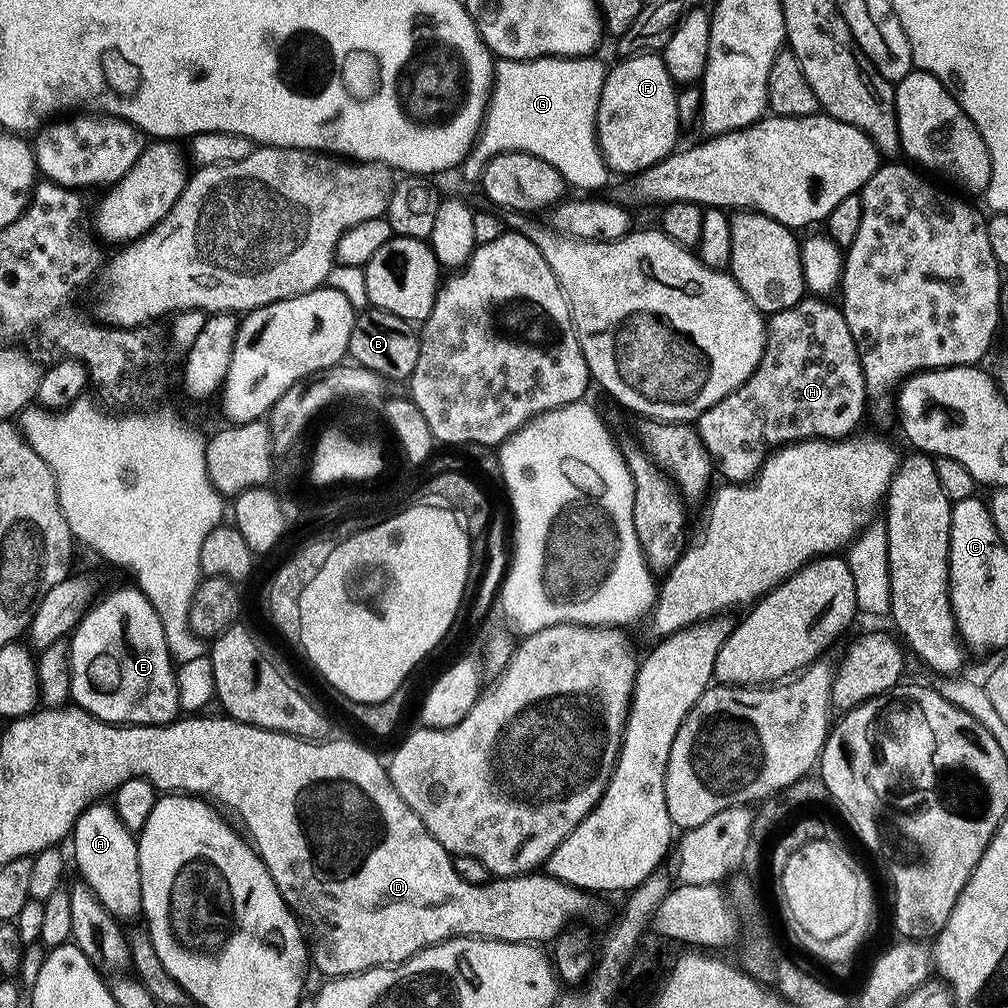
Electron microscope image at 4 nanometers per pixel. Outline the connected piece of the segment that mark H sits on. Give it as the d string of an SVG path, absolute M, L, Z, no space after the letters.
M805 298L800 300L794 306L790 306L790 310L782 310L781 312L773 312L767 317L766 327L768 329L768 337L766 338L766 346L762 354L762 362L758 362L758 366L754 370L754 374L750 374L750 378L746 378L746 382L742 386L738 386L738 390L734 390L730 394L726 394L726 398L722 398L722 402L718 402L714 406L710 406L710 410L706 410L700 419L695 421L694 427L699 432L702 442L706 446L708 456L711 458L715 471L724 475L723 479L728 482L747 482L760 471L764 465L766 457L773 450L793 443L797 440L810 440L819 438L822 440L842 440L857 431L856 428L860 424L860 419L866 416L866 397L864 395L864 375L862 374L862 366L858 358L858 350L854 346L854 338L850 334L850 326L846 326L846 318L843 311L835 303L829 302L824 298Z

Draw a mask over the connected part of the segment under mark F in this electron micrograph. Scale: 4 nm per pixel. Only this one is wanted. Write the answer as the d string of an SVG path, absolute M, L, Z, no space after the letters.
M639 52L636 56L626 56L617 61L617 64L613 68L609 67L605 74L601 100L597 108L596 141L605 163L613 173L635 174L644 172L677 151L676 135L682 131L676 104L678 88L670 78L670 70L666 70L663 55L656 52Z

